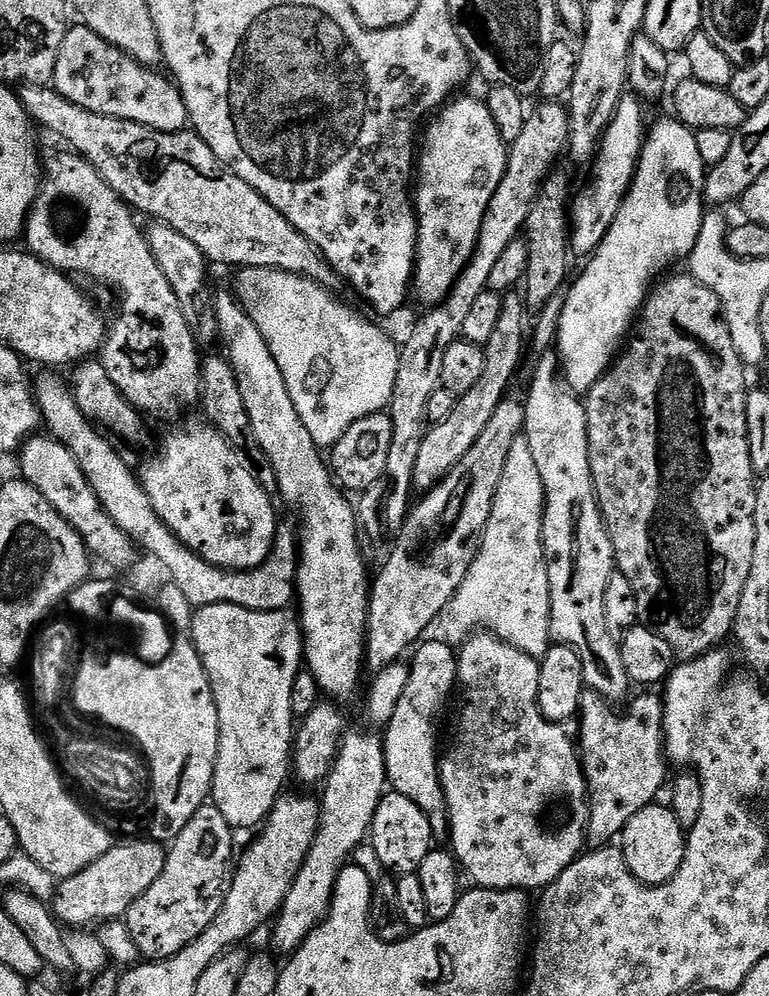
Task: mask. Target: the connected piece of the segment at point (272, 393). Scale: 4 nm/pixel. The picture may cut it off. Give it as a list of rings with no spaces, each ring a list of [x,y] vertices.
[[[217,291],[214,296],[215,306],[216,324],[220,327],[220,336],[228,343],[228,349],[226,349],[228,361],[231,362],[234,374],[238,378],[238,390],[242,390],[242,402],[246,402],[246,412],[250,414],[250,424],[254,426],[254,434],[258,438],[266,458],[272,464],[272,469],[276,471],[276,487],[279,495],[282,494],[290,503],[297,504],[300,507],[300,516],[304,519],[304,532],[302,528],[302,535],[298,540],[296,591],[298,593],[298,604],[300,600],[298,619],[304,638],[304,660],[306,661],[307,671],[314,674],[314,678],[327,695],[329,692],[332,696],[348,696],[359,686],[360,667],[363,669],[366,664],[366,633],[368,630],[368,600],[370,597],[370,572],[368,576],[368,568],[364,565],[364,552],[360,549],[360,532],[362,533],[362,528],[358,523],[358,512],[356,520],[356,512],[352,509],[351,502],[347,500],[349,497],[345,495],[339,483],[334,479],[325,457],[324,460],[320,457],[323,456],[321,449],[316,447],[314,438],[310,438],[310,430],[306,430],[306,426],[302,426],[302,418],[298,418],[298,410],[294,410],[294,398],[290,398],[290,390],[286,390],[286,378],[282,378],[282,370],[278,370],[278,362],[274,362],[274,354],[270,354],[270,346],[266,346],[266,338],[262,338],[262,330],[258,330],[258,326],[254,326],[250,314],[246,314],[246,310],[240,305],[240,301],[236,299],[231,291],[220,293]]]

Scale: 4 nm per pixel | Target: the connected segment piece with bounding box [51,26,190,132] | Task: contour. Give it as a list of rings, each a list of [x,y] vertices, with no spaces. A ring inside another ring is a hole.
[[[72,26],[62,42],[62,50],[58,50],[58,66],[51,83],[62,98],[82,106],[82,110],[90,110],[90,114],[138,122],[159,132],[183,132],[190,124],[186,102],[180,89],[161,72],[144,67],[118,46],[106,42],[106,38],[94,34],[94,30]]]

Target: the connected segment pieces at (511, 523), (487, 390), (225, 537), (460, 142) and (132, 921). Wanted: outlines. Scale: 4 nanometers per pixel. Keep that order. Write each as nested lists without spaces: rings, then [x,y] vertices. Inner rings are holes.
[[[526,439],[516,440],[514,446],[510,446],[510,454],[506,454],[502,482],[498,482],[498,490],[494,494],[490,522],[484,531],[480,549],[462,586],[458,586],[454,598],[450,598],[441,612],[438,624],[444,627],[443,635],[449,641],[463,642],[477,630],[487,630],[539,661],[543,660],[554,643],[548,561],[544,554],[544,487],[542,474],[538,474],[538,465],[534,462],[534,450],[530,450],[530,442]]]
[[[523,295],[508,296],[505,299],[502,318],[498,320],[498,327],[494,330],[490,342],[483,345],[484,365],[482,366],[482,378],[472,389],[466,390],[457,399],[450,418],[442,422],[432,424],[425,431],[422,446],[418,446],[418,462],[412,471],[412,483],[420,490],[427,490],[440,483],[440,479],[446,475],[451,468],[458,466],[462,458],[466,458],[466,450],[478,442],[478,434],[486,430],[486,422],[494,418],[494,410],[509,395],[508,387],[520,368],[520,359],[526,352],[526,336],[524,340],[524,308],[526,300]]]
[[[211,423],[204,424],[188,424],[185,428],[176,428],[164,441],[160,444],[160,449],[156,452],[153,460],[145,462],[141,468],[138,468],[140,485],[146,490],[146,494],[150,498],[150,502],[154,506],[154,510],[158,514],[158,518],[162,518],[162,522],[166,522],[166,526],[176,535],[187,548],[194,550],[204,559],[209,560],[212,564],[218,565],[220,568],[229,570],[247,570],[256,568],[263,560],[272,553],[272,546],[276,543],[276,533],[278,531],[278,519],[276,520],[276,508],[272,505],[273,497],[260,485],[260,479],[244,453],[232,447],[228,439],[221,432],[217,432]]]
[[[463,96],[453,99],[431,121],[433,124],[427,125],[428,141],[425,144],[423,141],[422,155],[418,160],[418,187],[414,192],[414,203],[420,221],[420,235],[416,238],[416,269],[412,271],[410,292],[414,300],[424,304],[425,309],[434,308],[447,298],[454,282],[472,261],[490,198],[494,198],[507,170],[509,145],[498,134],[498,126],[494,126],[494,118],[490,118],[487,103],[483,99]]]
[[[209,802],[196,811],[194,818],[190,818],[190,822],[186,822],[176,839],[171,841],[162,874],[158,874],[154,886],[150,886],[150,890],[141,894],[126,913],[130,938],[134,946],[138,946],[141,957],[148,960],[165,960],[167,956],[181,952],[187,944],[194,942],[212,925],[224,904],[224,893],[230,887],[228,863],[232,860],[232,835],[234,829],[226,822],[226,818],[222,818],[222,810],[218,810],[215,804]]]

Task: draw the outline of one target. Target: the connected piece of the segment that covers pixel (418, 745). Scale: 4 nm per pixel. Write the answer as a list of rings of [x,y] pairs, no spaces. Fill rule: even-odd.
[[[425,639],[411,653],[413,656],[412,660],[410,659],[406,690],[402,690],[402,698],[398,698],[398,706],[386,725],[382,739],[391,791],[410,798],[410,801],[416,803],[425,812],[433,828],[435,839],[441,842],[441,840],[447,841],[450,833],[448,803],[440,785],[440,761],[438,751],[436,752],[436,719],[443,714],[448,699],[451,696],[453,699],[457,691],[458,656],[451,643],[443,639],[427,640]]]

